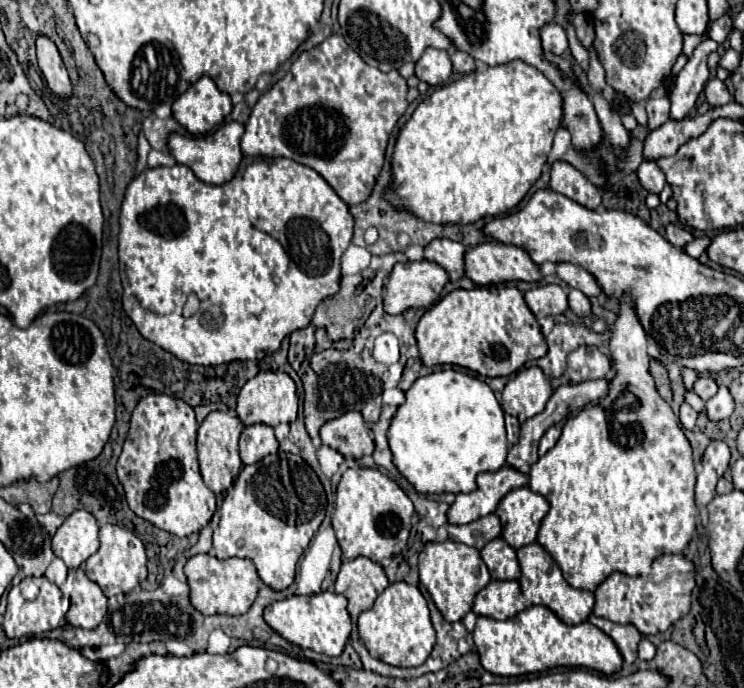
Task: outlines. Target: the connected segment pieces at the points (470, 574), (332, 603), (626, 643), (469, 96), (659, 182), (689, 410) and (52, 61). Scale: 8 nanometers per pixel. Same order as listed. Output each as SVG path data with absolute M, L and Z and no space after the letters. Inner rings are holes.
M454 540L426 544L424 550L420 552L418 566L420 566L420 584L426 586L436 608L444 614L444 618L448 612L450 622L462 620L464 614L468 614L472 610L476 594L490 582L490 572L486 568L480 552L472 546L466 546L466 544L460 544Z
M320 592L312 596L290 596L276 604L270 604L264 610L264 620L288 642L298 644L300 648L310 648L314 652L326 656L340 656L350 632L352 632L352 618L346 610L346 596L336 592Z
M594 614L588 618L588 622L598 626L604 634L608 634L614 640L614 644L618 646L618 650L620 650L620 654L622 654L626 664L632 664L636 660L636 646L638 646L640 638L642 638L640 632L636 632L636 628L632 628L630 624L626 624L626 626L612 624L610 620L598 618Z
M512 60L508 64L502 66L484 66L482 70L470 72L466 76L462 76L456 82L444 84L442 88L436 88L426 100L422 100L418 104L418 108L414 110L412 118L404 124L404 130L400 132L398 140L396 140L396 148L394 148L394 156L392 156L392 174L394 174L394 184L392 184L392 204L396 202L398 206L408 208L412 214L420 216L422 220L428 222L436 222L436 224L468 224L468 222L476 222L484 216L500 216L506 214L508 210L516 208L522 198L528 194L528 190L532 188L532 184L540 178L542 174L542 166L548 162L548 154L552 150L552 142L554 142L554 134L562 124L562 94L556 90L556 86L534 66L522 62L522 60Z
M644 160L638 168L638 178L640 184L650 192L650 194L660 194L664 184L666 184L666 176L664 172L656 166L656 162L652 160Z
M682 404L680 406L680 424L682 424L682 428L686 428L686 430L692 430L694 426L696 426L696 410L690 406L690 404Z
M40 34L36 40L36 52L38 66L44 72L48 88L58 96L70 96L70 78L56 44L48 36Z

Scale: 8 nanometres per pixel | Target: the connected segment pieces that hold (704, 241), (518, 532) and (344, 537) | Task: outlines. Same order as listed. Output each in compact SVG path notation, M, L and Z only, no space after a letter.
M704 236L704 238L696 238L696 240L692 240L692 242L688 242L682 250L688 254L688 256L692 256L692 258L698 258L706 248L708 248L708 244L710 244L710 238L708 236Z
M528 486L508 492L496 510L502 522L502 538L512 548L522 548L536 542L540 524L548 510L548 500L542 494L532 492Z
M348 468L336 490L336 512L332 516L332 526L344 558L352 560L366 556L374 562L382 562L384 558L396 556L406 548L412 528L412 502L394 480L376 468Z

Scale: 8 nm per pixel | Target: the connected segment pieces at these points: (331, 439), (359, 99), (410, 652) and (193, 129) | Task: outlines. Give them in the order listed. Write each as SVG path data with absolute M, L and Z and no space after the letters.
M356 410L346 412L344 416L324 424L324 428L320 428L320 438L322 444L350 458L362 458L364 454L374 452L374 440L370 438L370 430Z
M334 34L312 50L302 52L288 74L260 96L246 122L246 132L240 142L242 154L290 158L316 170L346 204L362 204L370 198L372 188L382 172L390 134L408 108L406 92L406 80L398 74L398 70L386 74L368 66L340 34Z
M394 582L390 584L374 602L374 606L360 614L358 618L358 632L364 640L368 652L392 666L420 666L430 656L436 632L430 622L430 610L428 602L418 590L418 586L406 584L406 582Z
M202 76L172 104L172 110L172 116L190 134L206 134L226 122L232 112L232 98L218 90L210 76Z

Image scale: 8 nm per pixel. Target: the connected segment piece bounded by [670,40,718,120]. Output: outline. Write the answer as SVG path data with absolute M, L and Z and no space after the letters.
M704 40L700 46L696 46L688 64L678 72L676 86L670 92L670 100L672 100L670 118L674 118L674 120L684 118L688 114L688 110L696 104L696 98L708 80L706 58L716 48L718 48L718 44L714 40Z

